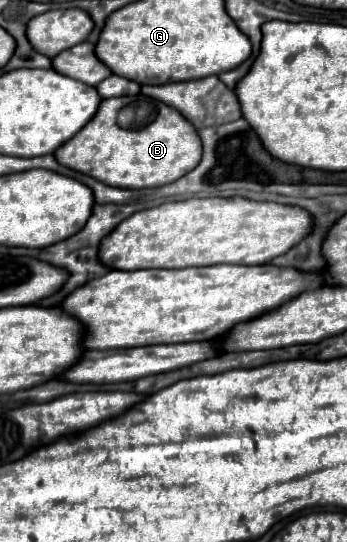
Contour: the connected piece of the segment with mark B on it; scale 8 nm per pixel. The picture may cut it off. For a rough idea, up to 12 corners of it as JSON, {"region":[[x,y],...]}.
{"region":[[132,97],[102,99],[56,161],[110,187],[162,187],[192,171],[192,123],[156,101],[122,129]]}

